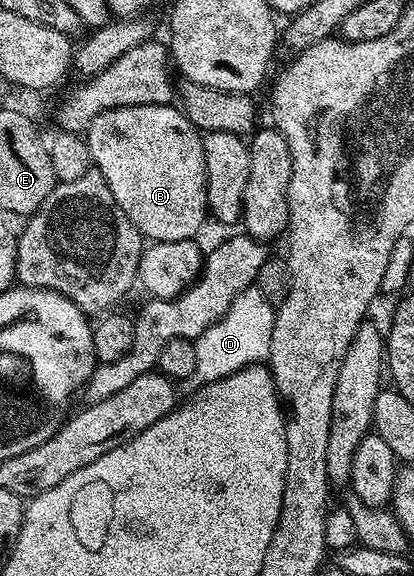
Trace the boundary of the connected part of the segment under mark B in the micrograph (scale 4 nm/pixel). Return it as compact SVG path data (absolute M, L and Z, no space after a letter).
M136 105L135 107L119 107L111 111L103 111L94 121L89 124L88 129L83 133L85 142L89 145L91 159L96 169L103 175L107 187L111 187L111 195L115 203L135 223L135 227L140 231L142 238L150 242L171 241L171 240L194 240L201 229L201 224L207 221L209 204L207 203L207 175L205 174L205 156L203 155L203 136L200 129L196 129L180 108L173 105Z

